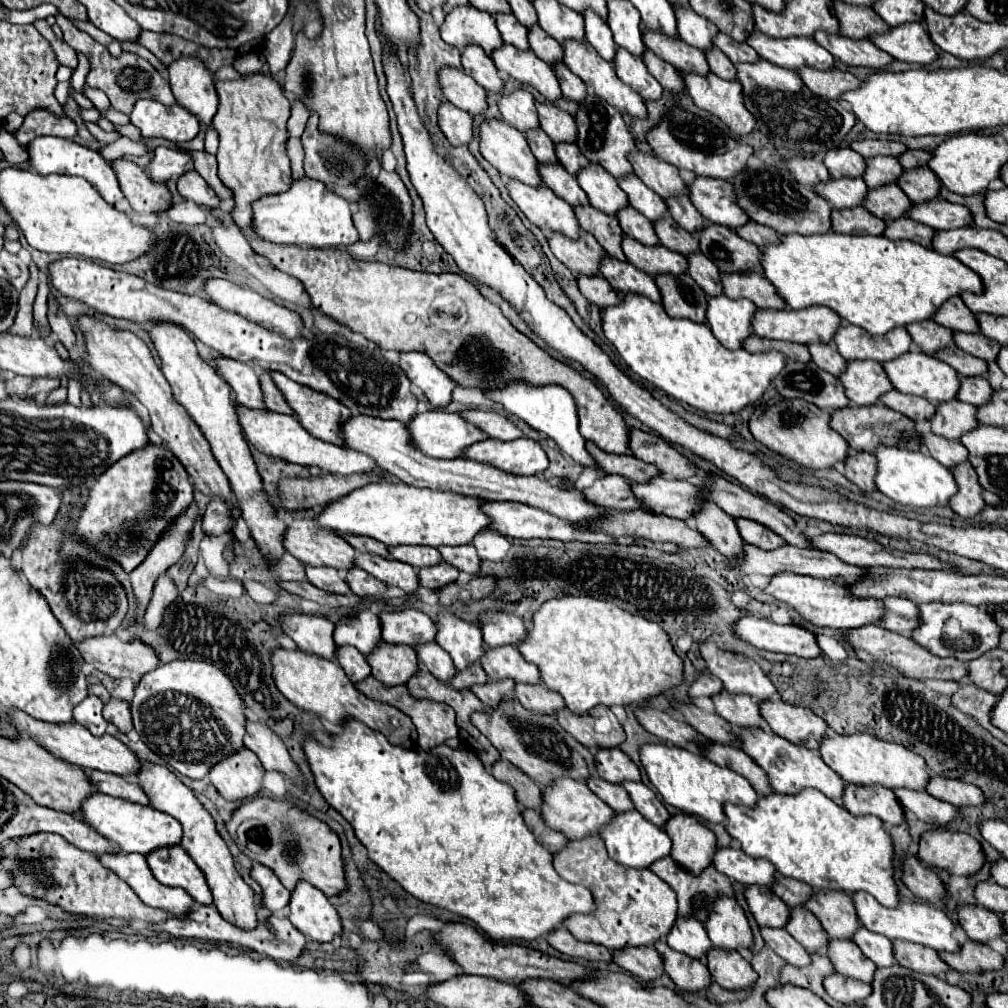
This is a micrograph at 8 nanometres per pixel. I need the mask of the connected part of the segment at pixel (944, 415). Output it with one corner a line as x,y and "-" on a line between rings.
960,400
938,404
938,410
930,420
932,432
958,442
962,434
968,434
980,426
976,416
978,416
978,408

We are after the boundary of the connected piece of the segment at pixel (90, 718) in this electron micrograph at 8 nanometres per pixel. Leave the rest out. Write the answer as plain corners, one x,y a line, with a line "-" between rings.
94,694
86,696
74,710
76,710
76,722
86,726
94,736
104,736
110,722
102,716
102,700

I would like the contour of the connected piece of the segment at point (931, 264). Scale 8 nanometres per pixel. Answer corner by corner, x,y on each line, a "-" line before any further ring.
834,230
818,236
788,234
776,246
762,248
764,276
776,286
786,304
794,310
810,306
828,306
854,326
864,328
872,336
882,336
894,328
908,326
912,322
932,320
938,308
962,292
982,294
982,278
964,266
954,256
944,256
936,250
924,248
912,240
888,240
886,236
848,236

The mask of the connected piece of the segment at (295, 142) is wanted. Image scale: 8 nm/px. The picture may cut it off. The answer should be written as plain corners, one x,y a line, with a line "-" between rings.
288,138
286,142
286,154
290,158
290,166
292,166
292,178
304,178
304,168
302,168
302,144
300,138

